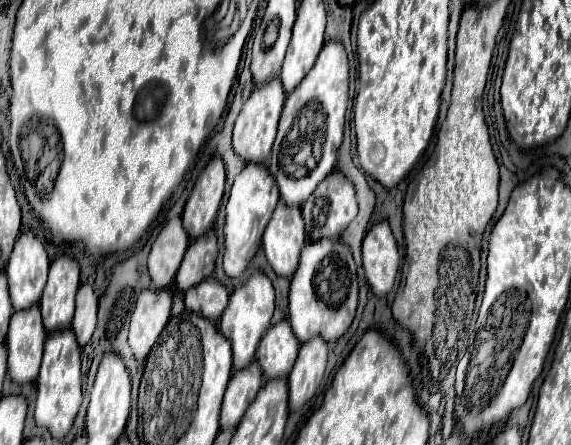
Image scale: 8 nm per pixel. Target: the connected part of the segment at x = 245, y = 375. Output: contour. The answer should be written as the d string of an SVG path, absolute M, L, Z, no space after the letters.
M252 361L242 371L232 373L222 401L222 415L220 415L222 429L228 427L234 429L240 423L248 405L254 401L260 385L262 385L262 369L256 361Z

